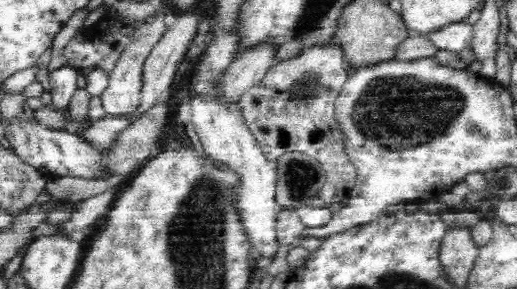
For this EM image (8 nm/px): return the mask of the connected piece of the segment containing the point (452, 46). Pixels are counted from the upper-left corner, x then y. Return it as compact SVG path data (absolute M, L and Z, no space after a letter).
M464 20L438 27L436 30L426 31L420 35L431 42L438 51L448 50L448 52L460 53L470 48L472 25Z

